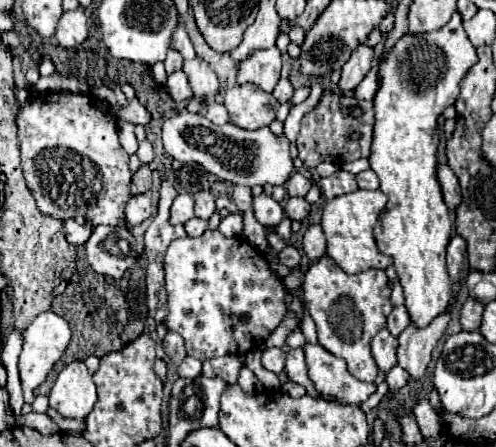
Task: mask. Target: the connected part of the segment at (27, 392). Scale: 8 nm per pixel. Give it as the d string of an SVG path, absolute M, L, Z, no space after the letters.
M52 310L42 312L40 316L36 316L32 320L32 324L26 328L22 352L20 352L20 358L18 358L18 370L20 370L22 390L24 390L24 402L28 402L28 404L34 402L34 390L46 380L52 366L60 360L60 356L64 354L64 350L70 342L70 336L72 336L72 332L70 332L66 320L58 314L54 314Z

